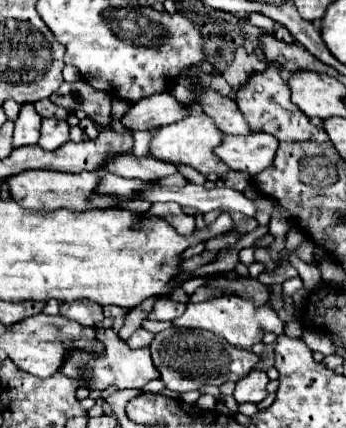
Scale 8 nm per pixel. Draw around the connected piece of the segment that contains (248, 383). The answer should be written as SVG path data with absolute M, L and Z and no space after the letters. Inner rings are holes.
M253 369L249 375L237 381L233 397L237 403L261 403L267 397L267 373Z

